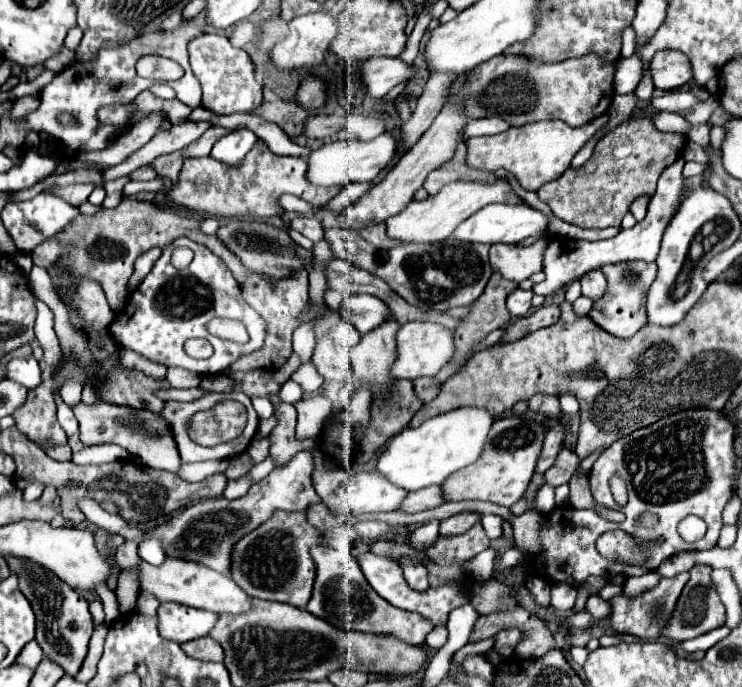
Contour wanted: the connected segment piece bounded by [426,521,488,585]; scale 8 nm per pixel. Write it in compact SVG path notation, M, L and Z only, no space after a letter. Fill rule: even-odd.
M480 521L458 537L438 537L438 541L426 549L430 557L426 563L430 571L430 585L444 583L444 579L462 581L464 569L460 565L484 549L488 549L488 537Z

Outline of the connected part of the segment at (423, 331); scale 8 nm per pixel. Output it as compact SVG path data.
M410 321L404 323L396 333L396 361L390 369L394 379L416 379L424 375L436 375L452 357L454 353L454 337L452 331L438 325L438 323L422 323Z

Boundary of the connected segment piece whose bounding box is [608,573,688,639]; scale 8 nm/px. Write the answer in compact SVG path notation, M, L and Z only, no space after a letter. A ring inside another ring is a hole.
M680 573L672 579L662 579L658 583L658 587L646 591L644 595L640 597L626 597L624 593L610 599L612 603L612 611L608 615L608 623L618 631L618 633L630 633L630 635L636 635L636 637L642 637L642 639L658 639L660 637L660 631L662 627L668 623L670 619L670 613L674 611L674 603L678 601L678 595L682 593L682 587L686 585L688 581L688 573Z

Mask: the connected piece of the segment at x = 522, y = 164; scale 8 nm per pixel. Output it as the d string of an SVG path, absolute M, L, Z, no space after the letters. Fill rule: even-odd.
M601 115L584 126L574 129L562 121L544 121L544 123L526 123L522 127L512 127L498 135L482 135L466 139L468 155L466 163L472 169L482 171L498 171L504 169L512 173L518 183L527 191L538 191L548 181L558 179L568 167L572 157L580 151L580 147L608 123L609 116Z

